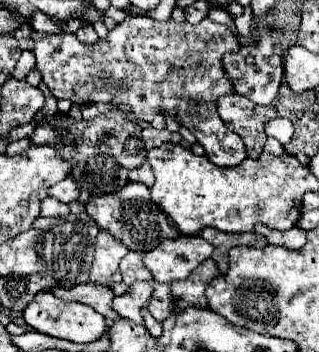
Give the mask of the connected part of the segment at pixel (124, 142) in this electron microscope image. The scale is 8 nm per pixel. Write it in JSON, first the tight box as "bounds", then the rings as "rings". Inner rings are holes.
{"bounds":[29,110,181,204],"rings":[[[111,110],[93,120],[71,120],[53,118],[35,128],[29,136],[33,146],[53,144],[55,152],[71,166],[71,178],[79,186],[77,202],[87,204],[91,196],[103,196],[121,190],[127,184],[127,174],[145,162],[145,152],[165,142],[179,143],[181,135],[167,129],[141,128],[131,116],[121,110]],[[142,130],[142,133],[141,133]],[[144,140],[144,142],[143,142]]]}

